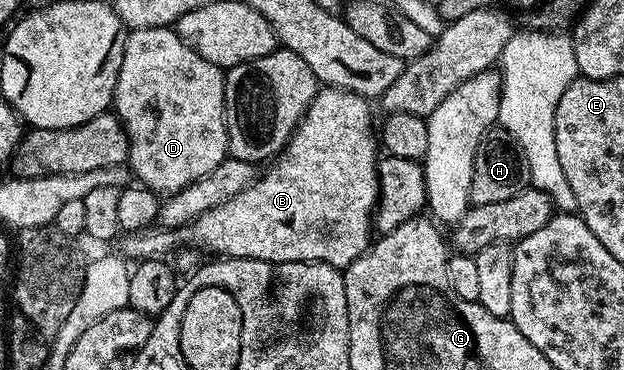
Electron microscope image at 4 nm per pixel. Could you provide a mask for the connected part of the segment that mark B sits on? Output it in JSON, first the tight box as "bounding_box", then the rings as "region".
{"bounding_box":[117,87,380,270],"region":[[[323,87],[314,95],[314,100],[302,115],[302,121],[290,135],[284,154],[274,162],[278,164],[271,163],[271,168],[263,171],[252,186],[240,190],[240,194],[228,202],[200,214],[182,228],[123,235],[117,241],[117,251],[127,261],[141,262],[165,257],[165,252],[173,253],[186,245],[203,253],[214,252],[210,254],[222,258],[267,260],[275,266],[313,260],[315,264],[330,264],[336,269],[345,270],[372,243],[372,221],[378,203],[380,148],[376,136],[373,136],[374,124],[370,121],[370,108],[366,104],[369,104],[367,97],[345,92],[343,88]]]}

